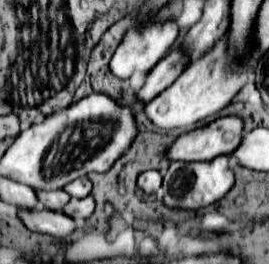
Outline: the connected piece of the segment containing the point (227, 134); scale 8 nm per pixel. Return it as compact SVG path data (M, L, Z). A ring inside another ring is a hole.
M220 117L200 129L186 131L180 137L174 139L174 143L166 149L166 159L168 161L210 161L218 155L230 155L242 139L242 119L238 117Z

